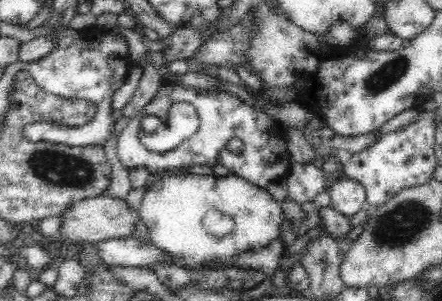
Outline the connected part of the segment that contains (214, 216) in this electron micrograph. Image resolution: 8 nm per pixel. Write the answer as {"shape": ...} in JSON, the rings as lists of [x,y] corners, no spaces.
{"shape":[[[176,173],[160,178],[146,189],[138,211],[148,228],[153,246],[164,252],[164,255],[168,255],[171,264],[196,273],[238,267],[235,266],[235,260],[242,253],[270,248],[270,244],[280,238],[280,225],[286,219],[281,203],[265,188],[260,188],[233,174],[190,176],[186,173]]]}

